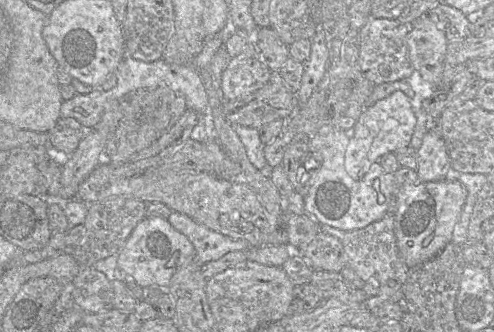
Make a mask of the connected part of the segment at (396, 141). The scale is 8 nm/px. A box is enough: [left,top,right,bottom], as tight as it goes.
[344,91,417,180]

